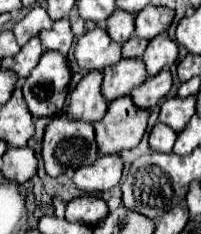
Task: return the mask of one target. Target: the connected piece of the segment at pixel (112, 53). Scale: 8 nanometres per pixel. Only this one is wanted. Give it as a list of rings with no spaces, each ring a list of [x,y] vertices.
[[[95,27],[77,41],[75,59],[79,67],[103,71],[103,67],[115,65],[121,59],[121,45],[117,45],[105,29]]]

